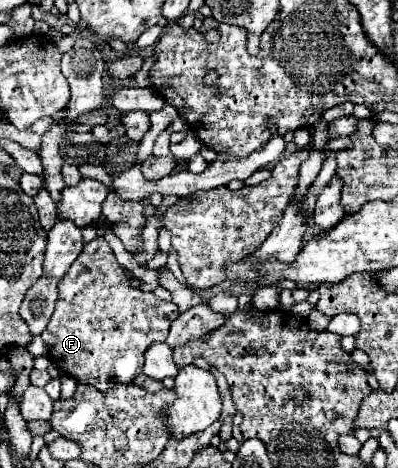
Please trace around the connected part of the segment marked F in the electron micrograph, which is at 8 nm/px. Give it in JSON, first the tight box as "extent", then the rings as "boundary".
{"extent":[41,237,177,393],"boundary":[[[103,237],[89,241],[77,261],[71,265],[69,273],[61,279],[59,299],[55,303],[55,313],[41,333],[41,339],[47,343],[49,361],[63,373],[73,377],[79,385],[91,385],[101,393],[117,385],[129,385],[143,371],[143,355],[149,345],[165,341],[171,323],[177,319],[177,305],[167,303],[155,297],[155,293],[145,293],[139,287],[131,285],[129,269],[117,263],[115,253]]]}

